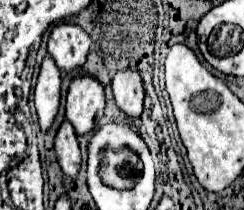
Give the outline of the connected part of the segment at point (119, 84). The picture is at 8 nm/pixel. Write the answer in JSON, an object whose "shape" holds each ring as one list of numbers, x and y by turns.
{"shape":[[135,68,117,70,111,80,111,86,113,86,113,96,117,106,131,118,141,116,145,94,143,94,143,80,139,70]]}

